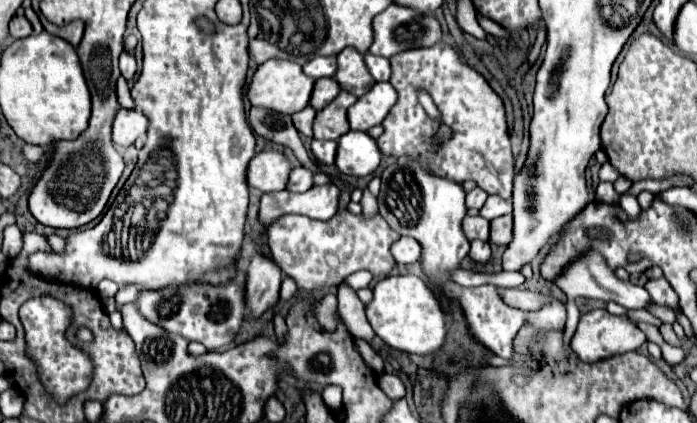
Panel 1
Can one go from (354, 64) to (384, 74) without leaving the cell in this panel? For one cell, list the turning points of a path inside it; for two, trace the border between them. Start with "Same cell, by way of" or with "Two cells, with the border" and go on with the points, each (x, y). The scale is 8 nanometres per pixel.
Two cells, with the border (363, 55), (366, 68), (368, 68), (368, 72), (372, 75), (373, 81), (375, 82)

